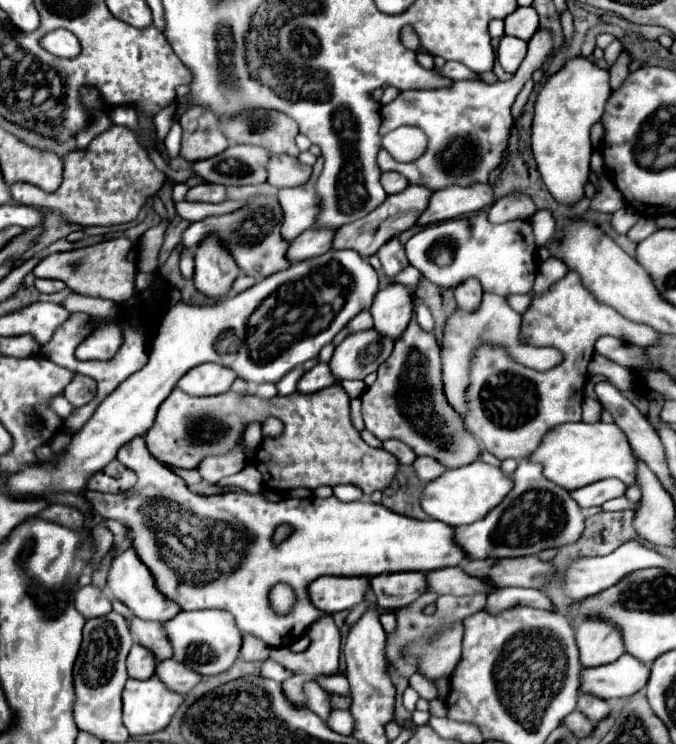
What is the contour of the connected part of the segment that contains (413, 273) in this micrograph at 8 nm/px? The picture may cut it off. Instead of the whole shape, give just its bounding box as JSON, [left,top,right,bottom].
[379,267,421,287]

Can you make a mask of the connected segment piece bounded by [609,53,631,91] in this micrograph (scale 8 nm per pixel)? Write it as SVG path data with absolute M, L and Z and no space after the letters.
M621 53L619 59L613 63L613 67L611 67L611 71L609 71L609 73L611 73L611 89L613 89L613 91L619 89L621 83L627 79L627 75L629 75L629 69L627 69L629 61L631 61L629 53Z

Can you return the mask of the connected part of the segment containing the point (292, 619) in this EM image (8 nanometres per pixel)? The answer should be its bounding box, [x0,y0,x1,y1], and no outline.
[85,437,465,649]

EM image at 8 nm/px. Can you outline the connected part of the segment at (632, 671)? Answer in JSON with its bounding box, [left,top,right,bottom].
[581,653,649,699]

